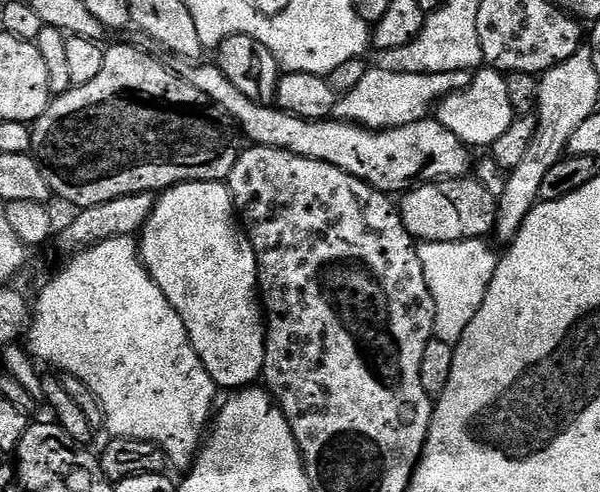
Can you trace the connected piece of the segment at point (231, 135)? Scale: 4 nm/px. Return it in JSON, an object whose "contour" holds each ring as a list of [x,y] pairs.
{"contour":[[[117,44],[114,48],[111,46],[105,48],[105,57],[103,58],[103,70],[99,70],[99,75],[95,78],[91,78],[91,82],[87,82],[86,84],[78,84],[69,89],[69,91],[64,92],[61,96],[53,96],[50,99],[49,105],[47,106],[47,110],[41,117],[35,121],[32,125],[33,130],[33,151],[32,155],[35,157],[38,164],[41,165],[41,169],[43,170],[43,174],[47,178],[47,182],[49,183],[50,193],[54,197],[58,196],[61,200],[66,200],[69,204],[74,204],[74,209],[80,210],[83,208],[90,208],[91,206],[99,206],[99,202],[111,202],[111,198],[127,198],[127,194],[143,194],[144,192],[151,192],[154,194],[160,193],[162,190],[167,188],[173,188],[177,184],[187,184],[190,182],[196,182],[199,180],[211,180],[214,182],[225,182],[228,181],[229,175],[231,174],[231,170],[235,170],[235,162],[240,158],[243,151],[243,143],[241,144],[241,140],[243,141],[243,133],[241,131],[240,124],[237,123],[237,119],[235,119],[231,114],[227,114],[222,108],[219,107],[217,103],[215,103],[211,98],[207,98],[207,94],[203,94],[199,90],[195,90],[195,86],[191,86],[186,82],[184,78],[177,75],[176,72],[173,71],[172,67],[168,63],[160,64],[159,61],[156,60],[153,56],[148,56],[147,53],[144,52],[141,48],[132,48],[129,44]]]}

